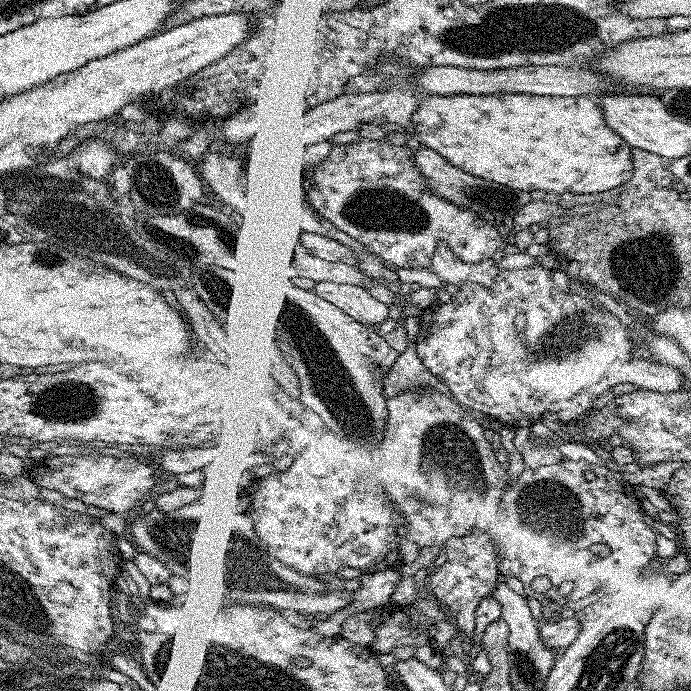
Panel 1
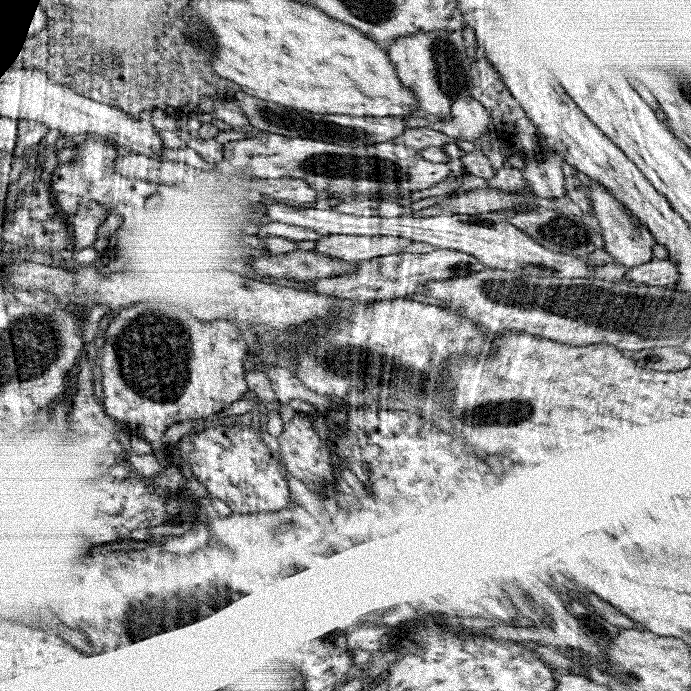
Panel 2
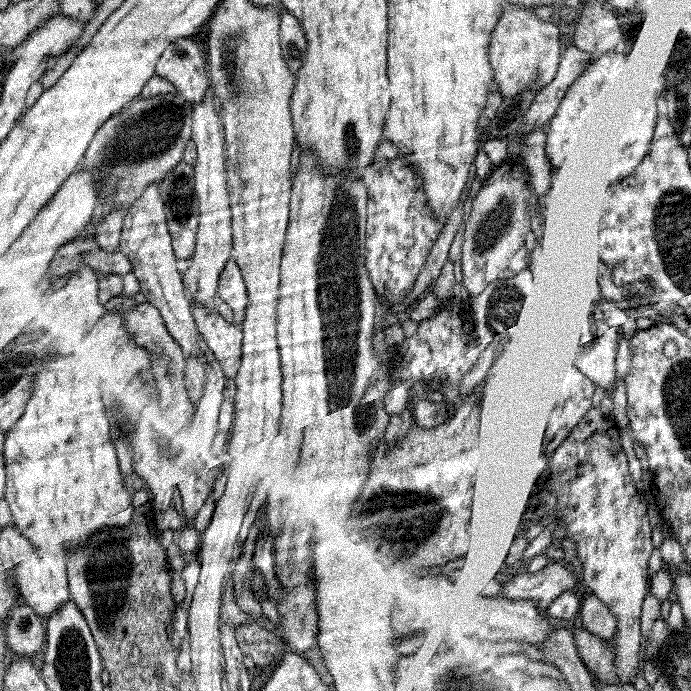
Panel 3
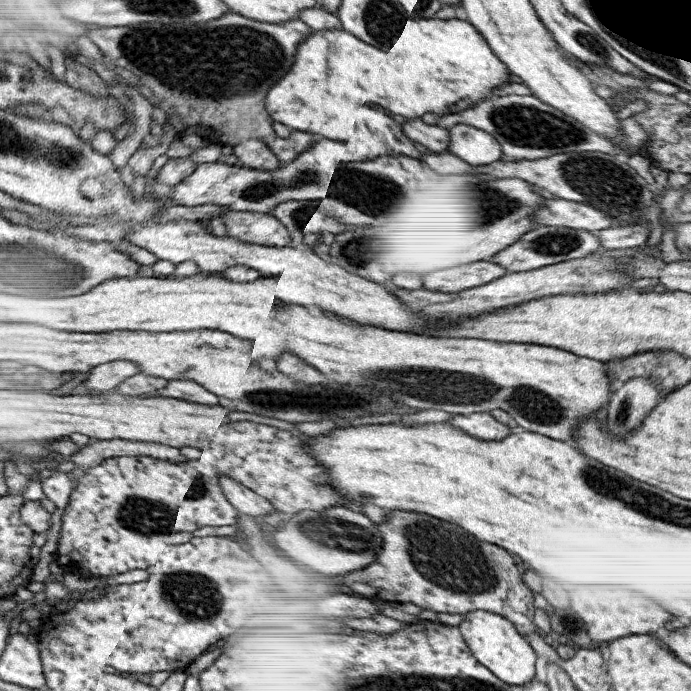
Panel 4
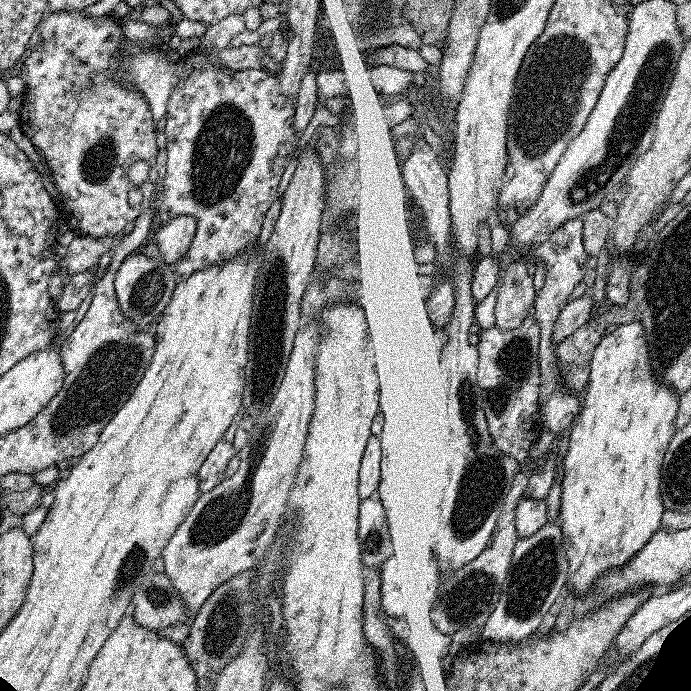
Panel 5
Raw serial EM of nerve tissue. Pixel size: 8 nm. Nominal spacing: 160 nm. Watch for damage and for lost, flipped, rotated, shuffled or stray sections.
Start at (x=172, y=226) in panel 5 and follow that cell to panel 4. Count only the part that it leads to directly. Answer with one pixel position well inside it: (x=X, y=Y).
(x=245, y=501)

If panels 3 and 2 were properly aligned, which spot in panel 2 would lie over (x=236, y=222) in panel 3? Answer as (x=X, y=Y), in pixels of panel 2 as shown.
(x=528, y=282)

